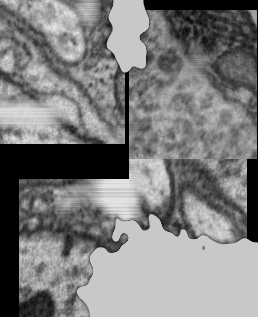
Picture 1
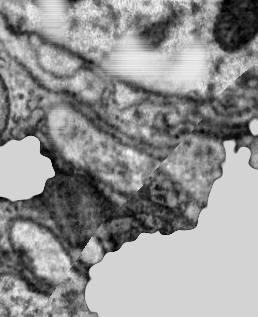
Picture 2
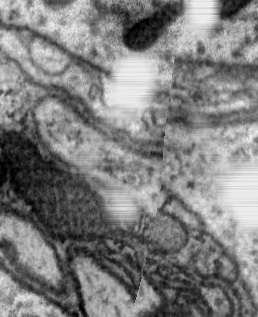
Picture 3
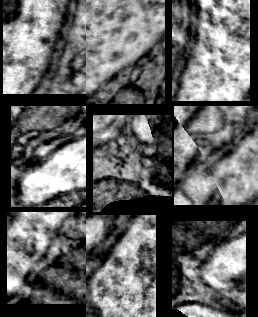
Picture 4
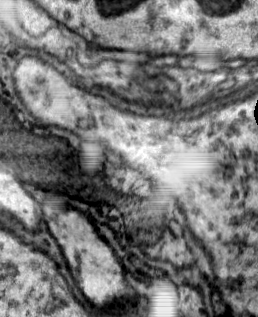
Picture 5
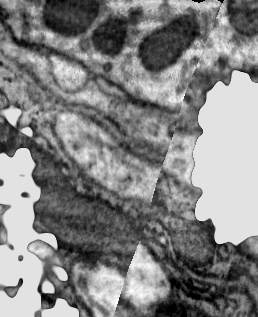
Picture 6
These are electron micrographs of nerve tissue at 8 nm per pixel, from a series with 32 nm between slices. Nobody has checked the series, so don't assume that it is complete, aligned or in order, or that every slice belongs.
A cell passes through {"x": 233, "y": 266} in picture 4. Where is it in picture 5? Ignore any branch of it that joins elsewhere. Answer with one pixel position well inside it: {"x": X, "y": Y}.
{"x": 6, "y": 193}

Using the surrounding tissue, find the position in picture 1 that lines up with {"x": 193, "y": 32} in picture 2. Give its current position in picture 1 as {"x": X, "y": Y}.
{"x": 75, "y": 312}

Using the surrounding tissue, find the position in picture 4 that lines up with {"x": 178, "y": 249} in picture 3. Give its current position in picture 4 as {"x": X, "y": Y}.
{"x": 145, "y": 97}

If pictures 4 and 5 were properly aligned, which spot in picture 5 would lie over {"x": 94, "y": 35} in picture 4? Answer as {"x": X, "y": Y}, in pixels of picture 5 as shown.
{"x": 221, "y": 190}

